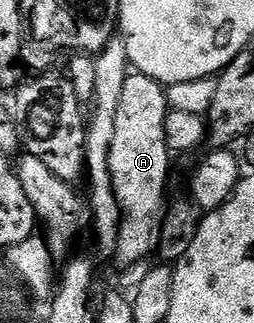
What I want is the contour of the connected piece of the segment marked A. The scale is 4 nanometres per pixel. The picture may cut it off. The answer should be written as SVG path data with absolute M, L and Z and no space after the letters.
M129 74L122 86L122 99L118 101L118 115L114 117L114 142L110 142L110 178L114 186L114 194L120 203L122 217L114 260L124 268L155 253L156 243L160 237L160 227L164 224L166 215L164 191L168 188L168 156L170 157L170 149L166 142L166 118L169 111L165 85L149 76Z

